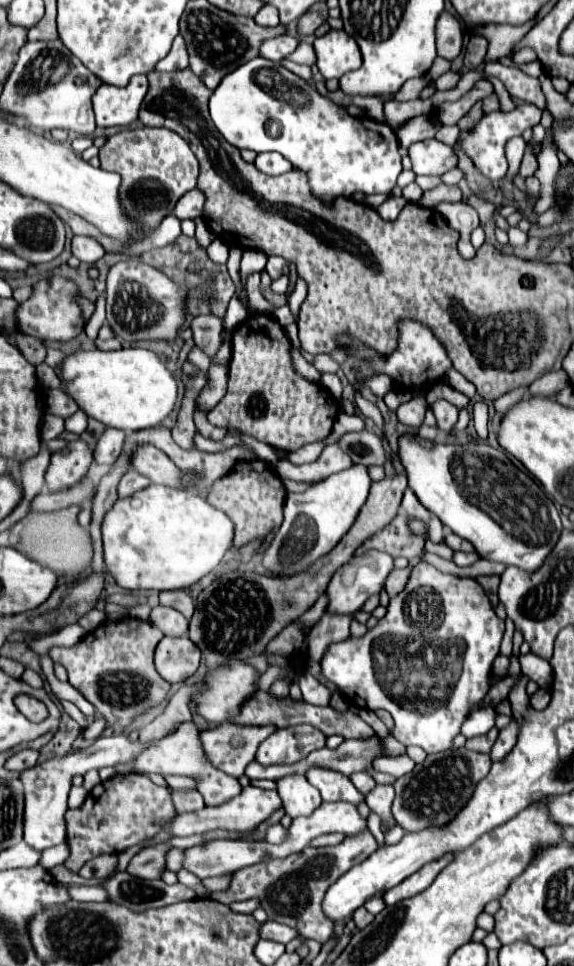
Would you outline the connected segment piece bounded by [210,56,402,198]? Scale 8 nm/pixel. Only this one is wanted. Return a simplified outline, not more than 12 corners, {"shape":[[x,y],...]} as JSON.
{"shape":[[262,56],[210,96],[236,148],[324,198],[390,192],[396,132]]}

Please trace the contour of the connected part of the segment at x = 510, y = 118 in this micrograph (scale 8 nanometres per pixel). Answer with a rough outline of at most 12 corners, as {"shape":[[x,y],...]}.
{"shape":[[518,104],[490,112],[460,134],[464,152],[490,180],[506,176],[504,146],[540,122]]}

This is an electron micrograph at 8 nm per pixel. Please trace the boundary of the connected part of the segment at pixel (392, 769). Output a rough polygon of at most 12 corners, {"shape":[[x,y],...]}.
{"shape":[[406,754],[378,758],[374,770],[394,778],[412,772],[414,762]]}

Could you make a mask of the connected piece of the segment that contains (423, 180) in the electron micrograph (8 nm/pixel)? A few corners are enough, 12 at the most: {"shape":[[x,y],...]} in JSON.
{"shape":[[418,176],[416,182],[424,192],[440,186],[440,176]]}

